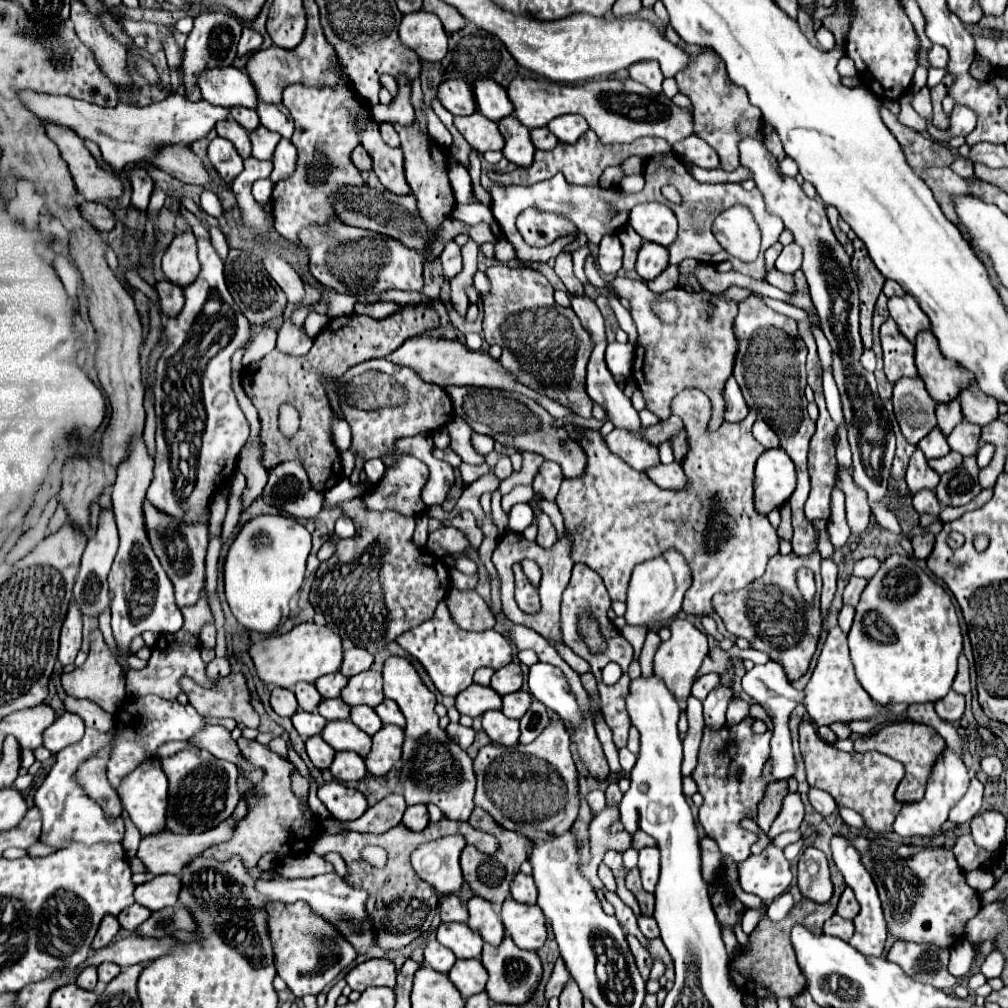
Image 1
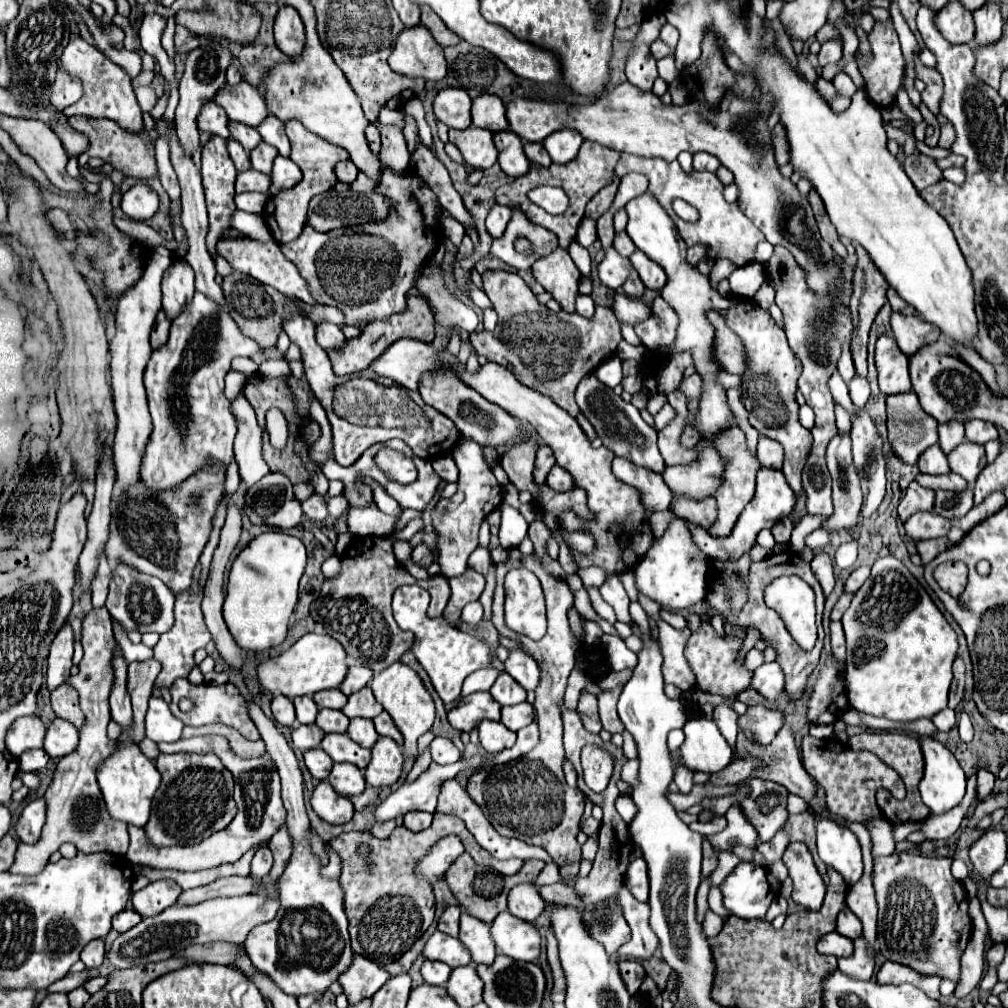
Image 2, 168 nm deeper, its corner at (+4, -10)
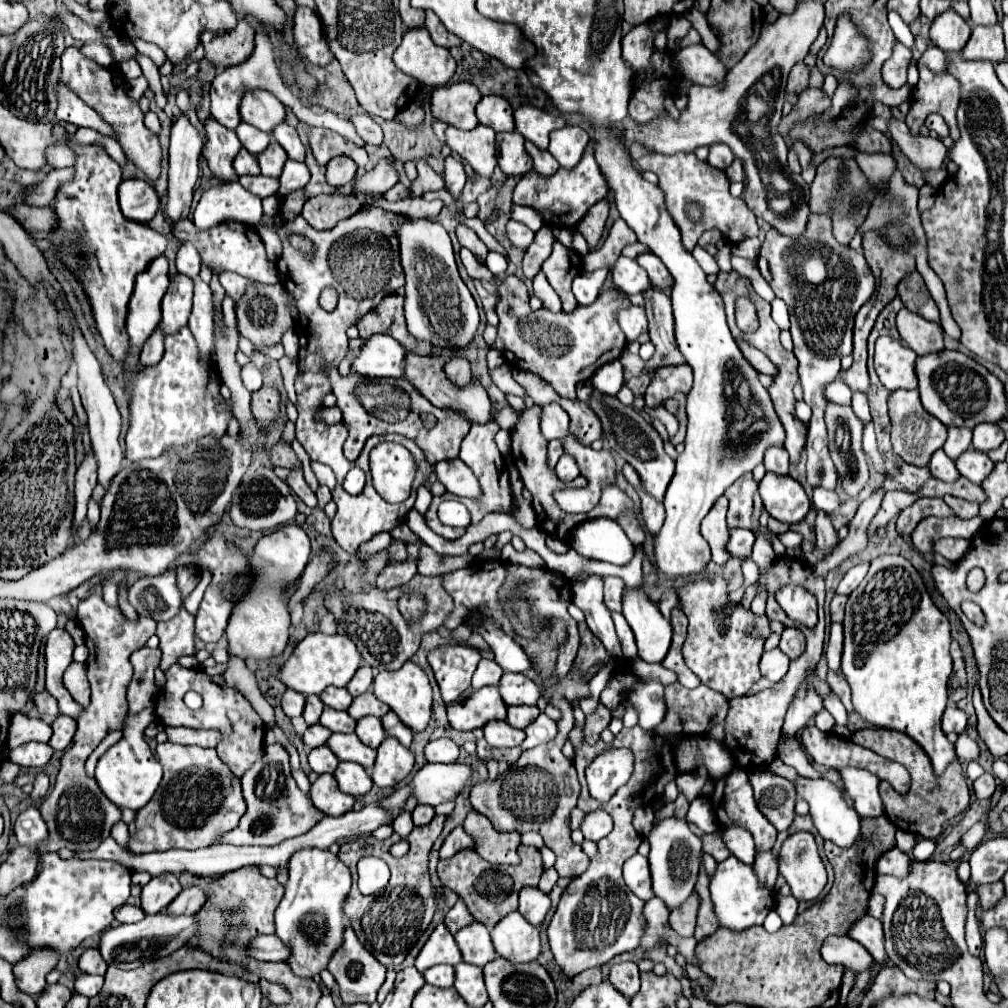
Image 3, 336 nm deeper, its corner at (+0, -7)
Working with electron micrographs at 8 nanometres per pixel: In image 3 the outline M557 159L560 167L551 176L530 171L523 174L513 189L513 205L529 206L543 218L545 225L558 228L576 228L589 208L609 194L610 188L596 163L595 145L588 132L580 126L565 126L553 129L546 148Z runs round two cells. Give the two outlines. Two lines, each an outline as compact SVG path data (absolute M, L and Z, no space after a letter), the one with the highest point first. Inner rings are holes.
M565 126L553 129L546 148L557 159L560 167L571 169L581 160L585 147L590 142L589 134L580 126Z
M590 141L585 147L583 157L574 168L559 167L551 176L543 176L534 171L523 174L513 189L512 202L513 205L533 208L549 227L571 229L576 228L589 208L607 197L609 191L607 179L596 163L595 145Z

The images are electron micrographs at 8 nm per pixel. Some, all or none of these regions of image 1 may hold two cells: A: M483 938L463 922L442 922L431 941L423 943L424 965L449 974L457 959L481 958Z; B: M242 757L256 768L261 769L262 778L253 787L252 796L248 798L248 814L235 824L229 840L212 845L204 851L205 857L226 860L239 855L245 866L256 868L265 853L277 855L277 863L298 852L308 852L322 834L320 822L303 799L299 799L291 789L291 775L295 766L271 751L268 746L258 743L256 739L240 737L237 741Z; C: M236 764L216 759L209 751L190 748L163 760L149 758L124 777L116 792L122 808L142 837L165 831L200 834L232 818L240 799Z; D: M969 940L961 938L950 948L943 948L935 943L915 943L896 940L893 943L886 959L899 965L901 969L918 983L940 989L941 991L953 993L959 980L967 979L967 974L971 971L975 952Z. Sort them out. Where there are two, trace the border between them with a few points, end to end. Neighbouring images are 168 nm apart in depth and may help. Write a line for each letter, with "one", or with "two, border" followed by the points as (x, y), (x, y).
A: two, border (434, 935), (445, 946), (457, 958)
B: one
C: two, border (160, 760), (162, 771), (168, 782), (167, 811), (165, 814), (165, 824), (168, 829)
D: two, border (950, 948), (947, 968), (958, 980)

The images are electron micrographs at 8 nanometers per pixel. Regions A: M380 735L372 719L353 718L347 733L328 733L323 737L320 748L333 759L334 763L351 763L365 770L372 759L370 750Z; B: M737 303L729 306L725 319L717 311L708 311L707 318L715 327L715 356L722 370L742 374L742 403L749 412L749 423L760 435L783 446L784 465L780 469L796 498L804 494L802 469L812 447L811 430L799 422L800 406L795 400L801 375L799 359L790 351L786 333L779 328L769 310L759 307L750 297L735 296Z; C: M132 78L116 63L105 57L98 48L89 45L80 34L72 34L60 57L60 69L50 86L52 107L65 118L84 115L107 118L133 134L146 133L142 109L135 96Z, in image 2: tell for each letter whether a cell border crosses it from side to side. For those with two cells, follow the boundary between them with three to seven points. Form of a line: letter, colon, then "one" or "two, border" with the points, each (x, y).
A: two, border (347, 732), (356, 742), (369, 750)
B: two, border (725, 319), (724, 322), (741, 339), (746, 353), (747, 368), (741, 373)
C: two, border (60, 68), (74, 77), (83, 90), (79, 98), (61, 113)

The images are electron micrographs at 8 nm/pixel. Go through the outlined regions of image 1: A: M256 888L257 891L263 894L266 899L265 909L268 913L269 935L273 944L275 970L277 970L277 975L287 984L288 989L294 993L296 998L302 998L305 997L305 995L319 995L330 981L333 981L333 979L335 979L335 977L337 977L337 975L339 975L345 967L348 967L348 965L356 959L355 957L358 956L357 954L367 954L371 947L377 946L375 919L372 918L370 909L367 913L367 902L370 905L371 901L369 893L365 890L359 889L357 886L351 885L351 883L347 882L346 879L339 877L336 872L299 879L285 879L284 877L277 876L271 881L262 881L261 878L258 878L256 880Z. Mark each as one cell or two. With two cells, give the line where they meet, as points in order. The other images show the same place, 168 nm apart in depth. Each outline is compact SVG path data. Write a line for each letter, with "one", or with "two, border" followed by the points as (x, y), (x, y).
A: two, border (266, 902), (304, 900), (309, 905), (309, 908), (329, 923), (357, 953)

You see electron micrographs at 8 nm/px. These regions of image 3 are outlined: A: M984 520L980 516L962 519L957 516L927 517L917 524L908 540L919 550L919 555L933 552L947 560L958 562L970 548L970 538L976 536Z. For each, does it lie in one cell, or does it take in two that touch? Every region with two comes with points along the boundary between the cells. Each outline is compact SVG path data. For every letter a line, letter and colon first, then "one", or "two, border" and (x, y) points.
A: two, border (969, 540), (963, 537), (940, 537), (932, 545), (932, 551)

